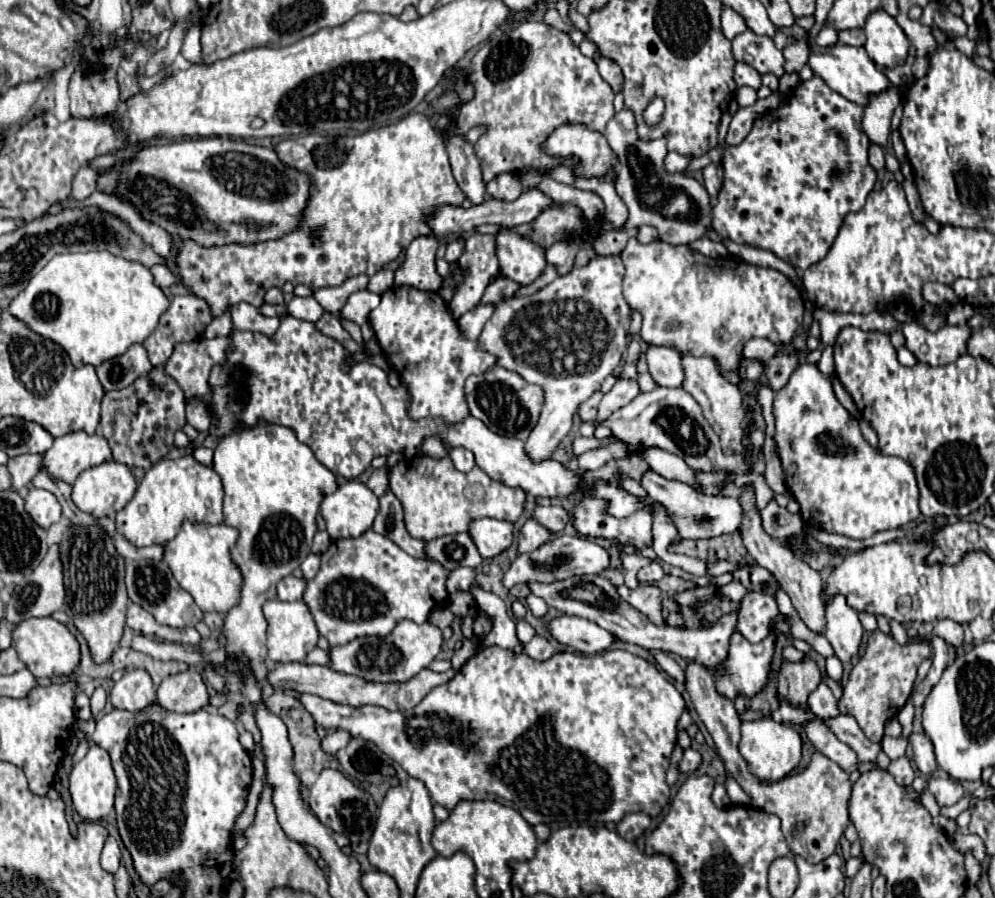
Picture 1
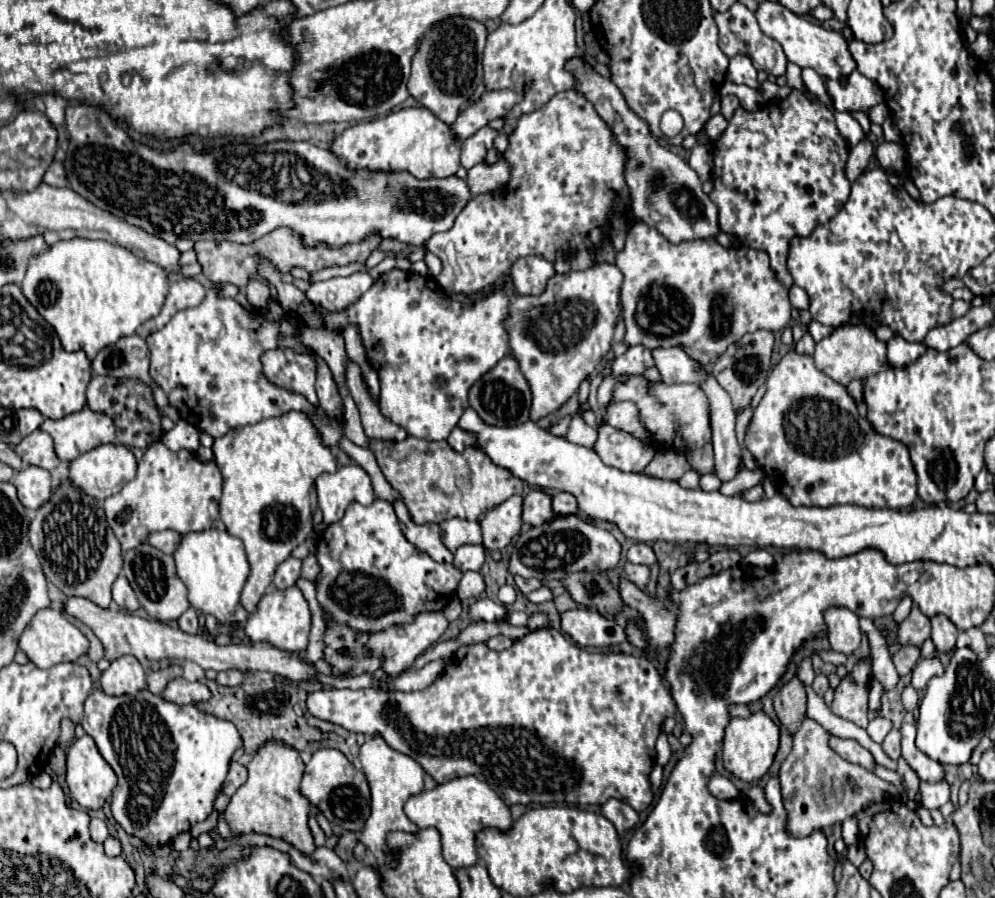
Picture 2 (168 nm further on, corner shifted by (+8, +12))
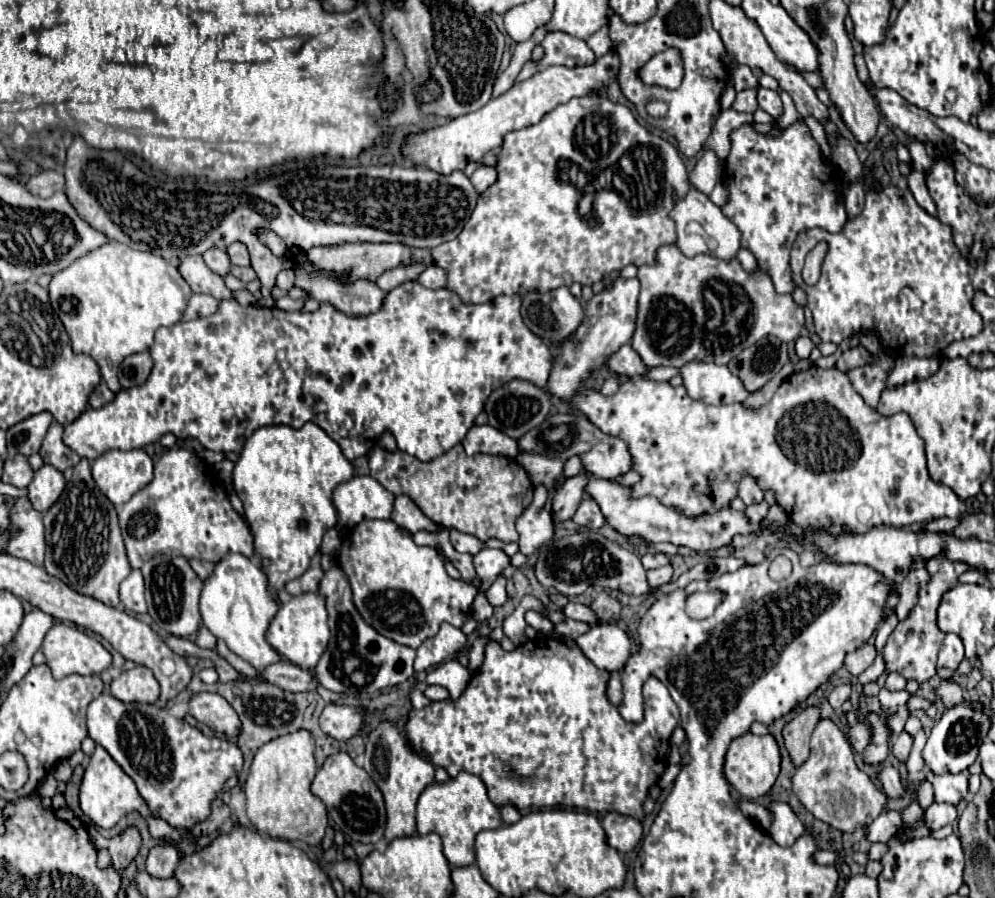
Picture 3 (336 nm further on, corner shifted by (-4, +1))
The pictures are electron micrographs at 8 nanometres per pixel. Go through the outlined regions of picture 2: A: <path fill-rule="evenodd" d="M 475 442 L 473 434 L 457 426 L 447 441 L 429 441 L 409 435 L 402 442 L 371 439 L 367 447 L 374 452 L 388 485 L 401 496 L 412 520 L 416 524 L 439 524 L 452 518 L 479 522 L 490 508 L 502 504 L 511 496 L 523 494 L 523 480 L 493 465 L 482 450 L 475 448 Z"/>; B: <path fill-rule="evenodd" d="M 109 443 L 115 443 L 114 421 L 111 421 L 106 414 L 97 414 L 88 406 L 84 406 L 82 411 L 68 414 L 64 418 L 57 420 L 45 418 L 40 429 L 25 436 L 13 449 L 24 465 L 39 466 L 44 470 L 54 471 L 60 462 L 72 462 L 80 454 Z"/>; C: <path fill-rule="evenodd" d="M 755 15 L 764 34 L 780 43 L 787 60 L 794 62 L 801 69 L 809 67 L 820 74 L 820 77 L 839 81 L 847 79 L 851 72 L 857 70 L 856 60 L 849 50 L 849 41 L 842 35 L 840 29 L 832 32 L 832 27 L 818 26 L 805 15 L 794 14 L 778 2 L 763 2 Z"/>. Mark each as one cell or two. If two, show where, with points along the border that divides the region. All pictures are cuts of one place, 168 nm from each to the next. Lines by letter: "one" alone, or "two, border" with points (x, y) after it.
A: two, border (447, 440), (447, 443), (457, 452), (470, 445), (474, 446)
B: two, border (39, 429), (50, 436), (54, 453), (61, 461)
C: one

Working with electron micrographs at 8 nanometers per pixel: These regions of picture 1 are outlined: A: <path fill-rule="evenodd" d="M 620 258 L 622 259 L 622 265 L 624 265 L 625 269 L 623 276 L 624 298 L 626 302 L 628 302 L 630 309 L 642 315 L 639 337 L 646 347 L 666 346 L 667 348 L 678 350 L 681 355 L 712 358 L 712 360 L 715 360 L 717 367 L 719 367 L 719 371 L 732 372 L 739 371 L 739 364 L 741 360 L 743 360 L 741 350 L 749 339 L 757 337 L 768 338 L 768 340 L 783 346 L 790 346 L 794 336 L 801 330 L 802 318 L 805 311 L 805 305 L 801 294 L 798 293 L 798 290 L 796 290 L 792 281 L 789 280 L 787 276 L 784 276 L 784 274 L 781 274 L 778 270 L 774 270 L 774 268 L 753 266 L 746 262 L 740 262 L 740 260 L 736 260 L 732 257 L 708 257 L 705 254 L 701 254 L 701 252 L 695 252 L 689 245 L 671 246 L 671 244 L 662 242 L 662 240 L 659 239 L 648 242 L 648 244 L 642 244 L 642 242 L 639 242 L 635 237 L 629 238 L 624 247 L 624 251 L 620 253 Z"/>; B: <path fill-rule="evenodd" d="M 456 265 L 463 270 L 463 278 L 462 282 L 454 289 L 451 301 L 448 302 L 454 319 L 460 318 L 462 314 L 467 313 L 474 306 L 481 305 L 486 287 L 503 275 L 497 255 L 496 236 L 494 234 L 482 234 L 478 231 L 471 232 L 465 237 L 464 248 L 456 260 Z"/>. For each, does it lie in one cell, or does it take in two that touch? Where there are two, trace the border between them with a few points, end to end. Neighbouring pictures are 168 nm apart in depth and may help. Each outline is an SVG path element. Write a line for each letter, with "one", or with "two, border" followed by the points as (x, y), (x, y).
A: one
B: one

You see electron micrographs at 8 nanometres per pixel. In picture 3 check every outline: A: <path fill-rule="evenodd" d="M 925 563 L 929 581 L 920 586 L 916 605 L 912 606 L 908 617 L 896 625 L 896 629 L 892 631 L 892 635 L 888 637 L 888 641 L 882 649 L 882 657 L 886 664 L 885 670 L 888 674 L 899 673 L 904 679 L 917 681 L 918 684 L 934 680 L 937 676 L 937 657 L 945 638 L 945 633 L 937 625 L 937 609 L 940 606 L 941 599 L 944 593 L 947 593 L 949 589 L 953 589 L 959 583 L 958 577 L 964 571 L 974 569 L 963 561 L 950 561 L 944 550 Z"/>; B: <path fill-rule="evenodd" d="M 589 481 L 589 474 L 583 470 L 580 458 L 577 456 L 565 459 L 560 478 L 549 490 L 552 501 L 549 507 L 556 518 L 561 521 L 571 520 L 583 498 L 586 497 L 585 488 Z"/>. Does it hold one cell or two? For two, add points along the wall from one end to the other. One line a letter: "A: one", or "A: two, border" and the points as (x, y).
A: one
B: two, border (583, 471), (569, 476), (551, 496)

